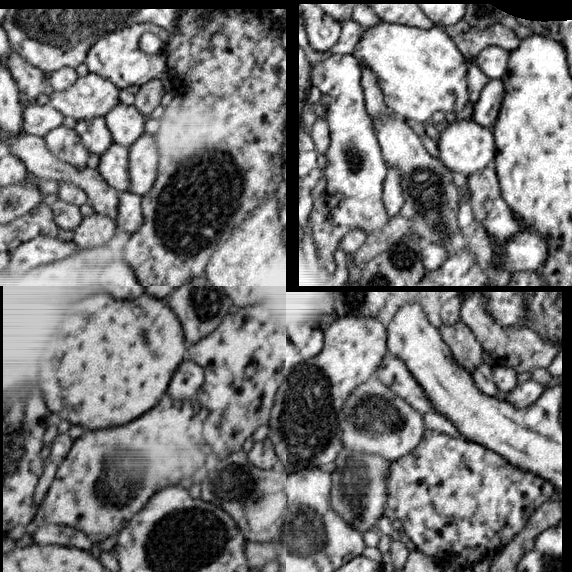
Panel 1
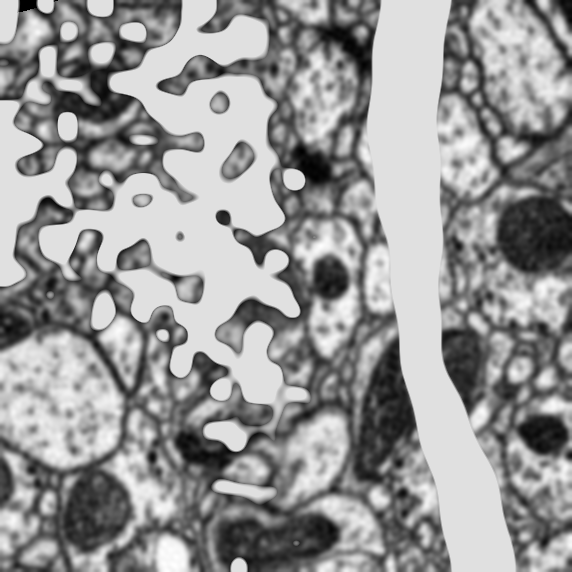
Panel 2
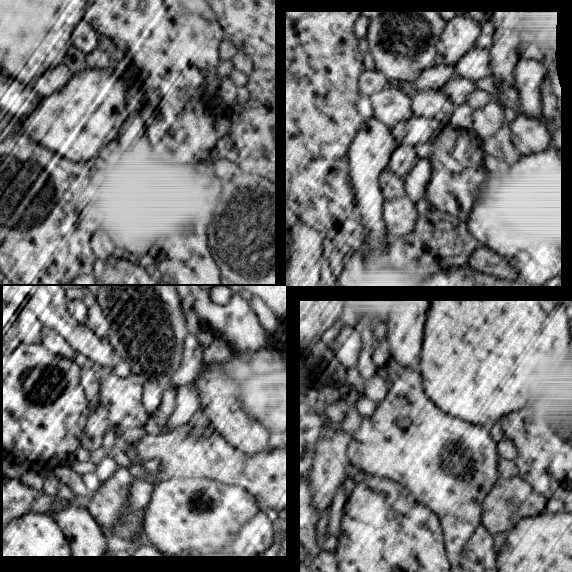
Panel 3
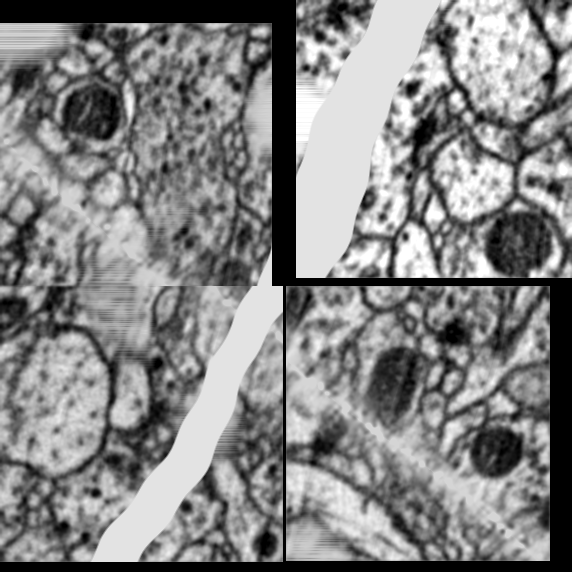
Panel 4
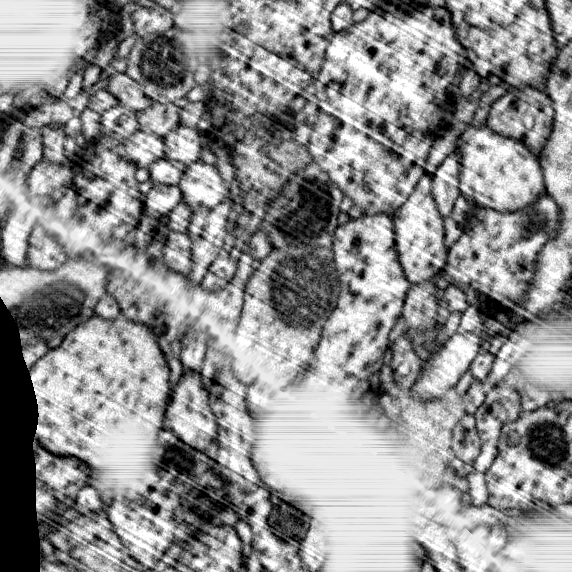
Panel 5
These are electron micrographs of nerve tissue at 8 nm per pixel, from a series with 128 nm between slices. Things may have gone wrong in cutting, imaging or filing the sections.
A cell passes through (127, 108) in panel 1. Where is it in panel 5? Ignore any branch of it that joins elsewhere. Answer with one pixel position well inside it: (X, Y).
(184, 145)

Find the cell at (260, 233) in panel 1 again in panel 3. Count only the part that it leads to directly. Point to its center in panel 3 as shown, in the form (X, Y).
(266, 248)

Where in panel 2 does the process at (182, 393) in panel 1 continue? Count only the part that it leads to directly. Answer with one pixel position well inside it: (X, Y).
(155, 394)

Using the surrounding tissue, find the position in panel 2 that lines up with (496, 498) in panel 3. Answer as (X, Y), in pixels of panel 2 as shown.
(63, 553)

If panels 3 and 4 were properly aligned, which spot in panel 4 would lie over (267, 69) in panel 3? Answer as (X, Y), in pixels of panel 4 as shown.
(211, 150)

